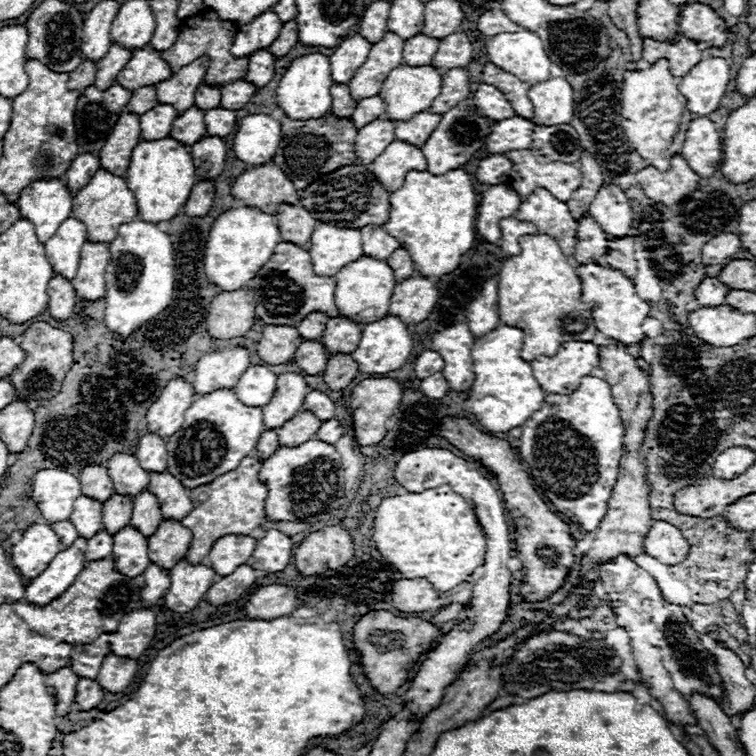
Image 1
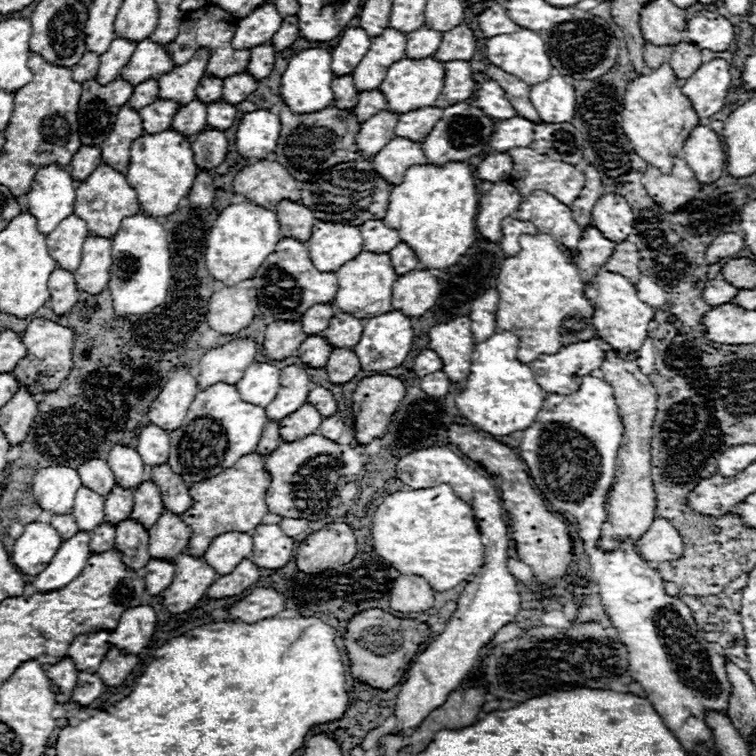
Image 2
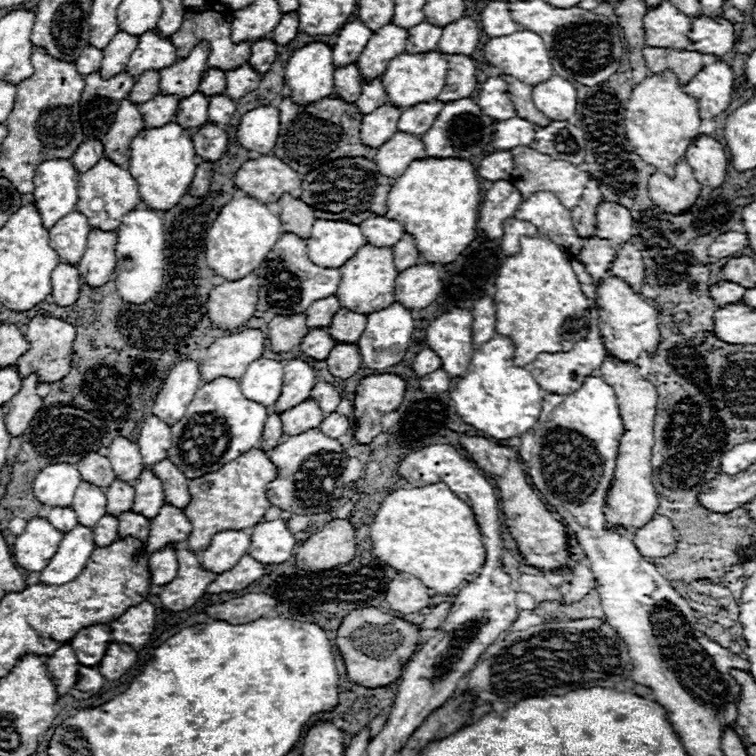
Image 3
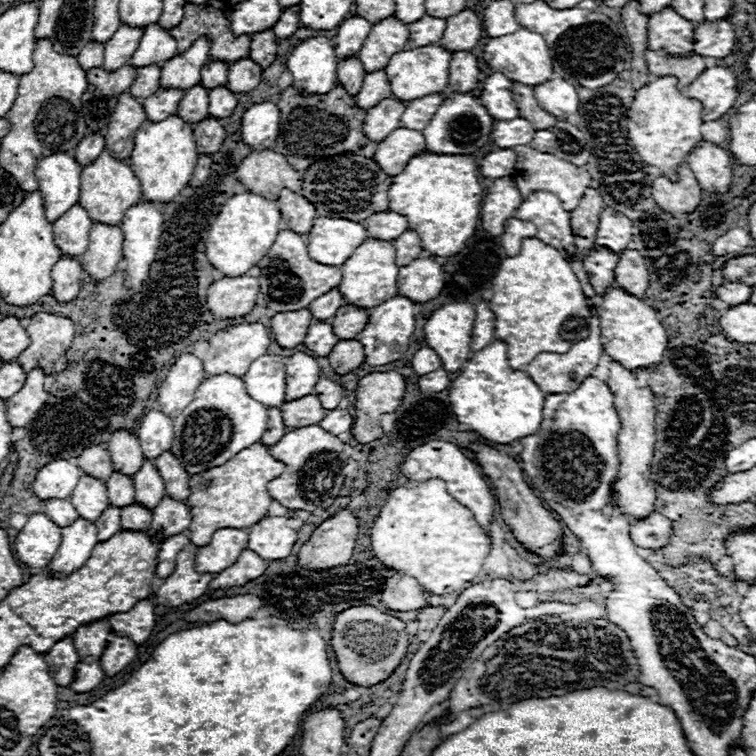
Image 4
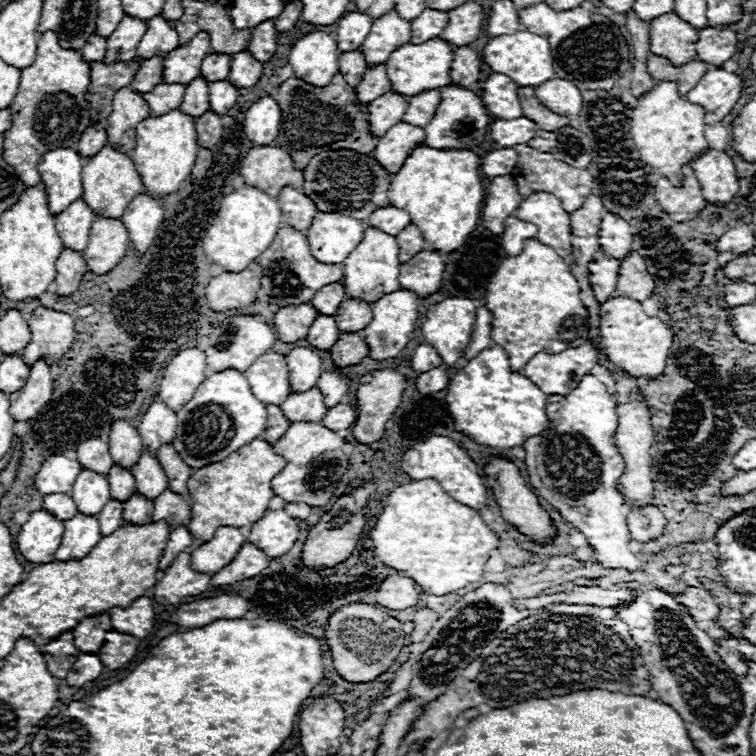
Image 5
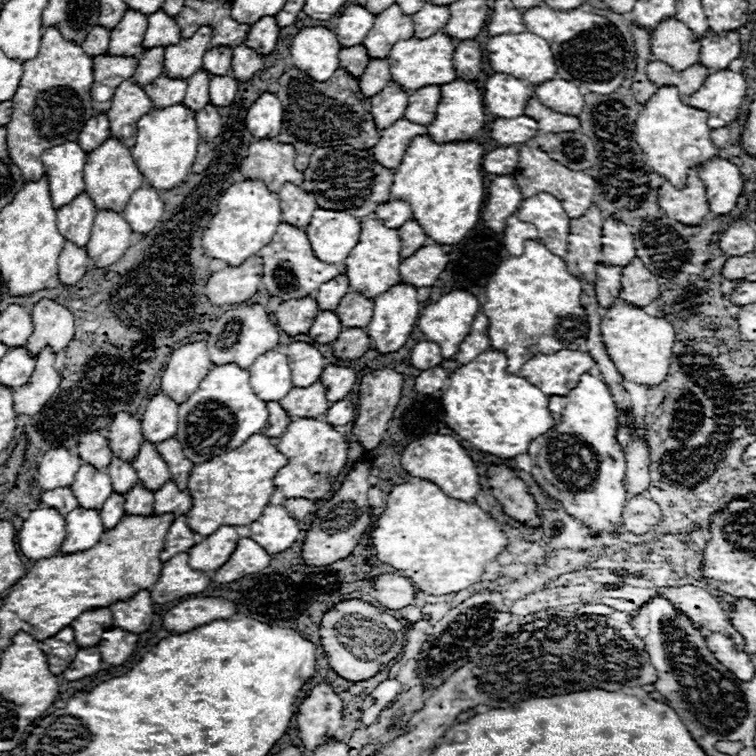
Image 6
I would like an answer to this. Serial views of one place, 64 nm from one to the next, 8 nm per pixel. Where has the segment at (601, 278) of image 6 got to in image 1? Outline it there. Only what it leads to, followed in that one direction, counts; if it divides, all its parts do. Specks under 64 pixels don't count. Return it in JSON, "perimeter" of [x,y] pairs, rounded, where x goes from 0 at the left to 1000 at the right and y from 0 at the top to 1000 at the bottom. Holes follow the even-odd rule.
{"perimeter":[[[772,286],[765,291],[765,310],[762,310],[762,333],[759,341],[765,349],[772,344],[791,344],[804,331],[804,312],[783,291],[783,286]]]}

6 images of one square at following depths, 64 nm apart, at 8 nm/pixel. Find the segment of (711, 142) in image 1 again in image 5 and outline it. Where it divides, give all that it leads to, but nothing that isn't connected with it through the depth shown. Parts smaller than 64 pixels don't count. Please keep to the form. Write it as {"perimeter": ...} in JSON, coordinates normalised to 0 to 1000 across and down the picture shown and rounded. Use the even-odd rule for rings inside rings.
{"perimeter":[[[944,196],[931,198],[913,214],[921,235],[929,243],[931,262],[942,270],[963,270],[976,254],[976,235],[968,209]]]}

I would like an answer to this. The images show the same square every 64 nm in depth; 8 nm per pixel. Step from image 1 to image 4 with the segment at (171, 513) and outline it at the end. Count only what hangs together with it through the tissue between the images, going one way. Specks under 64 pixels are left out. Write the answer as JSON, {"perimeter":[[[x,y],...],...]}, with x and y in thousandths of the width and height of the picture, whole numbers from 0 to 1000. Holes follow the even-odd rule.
{"perimeter":[[[217,598],[217,603],[209,603],[204,608],[204,616],[217,635],[220,656],[225,656],[235,664],[246,664],[246,659],[251,656],[251,646],[249,646],[251,630],[249,630],[249,624],[243,624],[241,614],[225,598]]]}

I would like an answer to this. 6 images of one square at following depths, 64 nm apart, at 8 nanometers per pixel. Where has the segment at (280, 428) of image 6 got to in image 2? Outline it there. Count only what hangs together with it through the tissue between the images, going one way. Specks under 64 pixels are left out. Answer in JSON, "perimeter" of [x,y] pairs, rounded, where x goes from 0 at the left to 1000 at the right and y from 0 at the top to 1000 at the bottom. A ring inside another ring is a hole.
{"perimeter":[[[354,561],[349,566],[349,577],[344,579],[344,587],[339,590],[339,598],[347,603],[354,603],[370,590],[370,563],[368,561]]]}

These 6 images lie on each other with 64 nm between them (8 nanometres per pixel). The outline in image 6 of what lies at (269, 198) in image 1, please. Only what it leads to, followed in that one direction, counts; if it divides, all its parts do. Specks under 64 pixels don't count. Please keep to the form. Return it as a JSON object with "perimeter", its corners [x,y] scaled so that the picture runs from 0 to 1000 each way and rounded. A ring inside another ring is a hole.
{"perimeter":[[[341,185],[328,196],[328,204],[317,217],[317,228],[328,238],[347,238],[357,254],[370,254],[373,243],[378,243],[378,241],[399,246],[402,233],[399,233],[399,228],[394,228],[389,222],[389,209],[392,209],[392,201],[386,193],[365,188],[365,185]]]}

